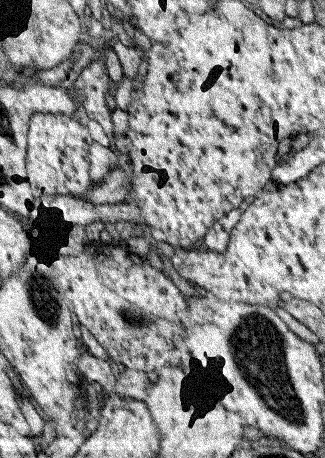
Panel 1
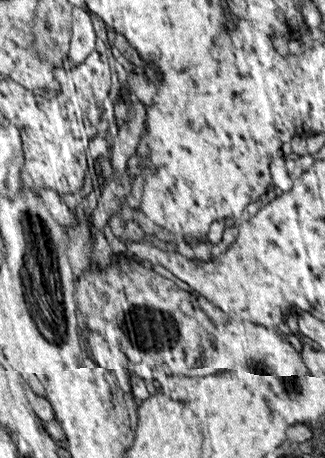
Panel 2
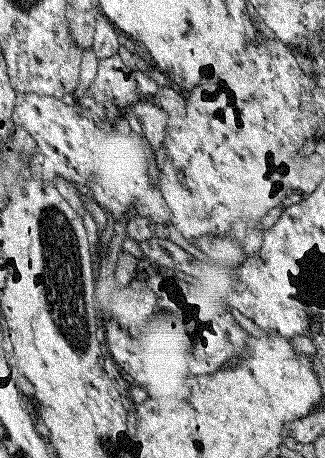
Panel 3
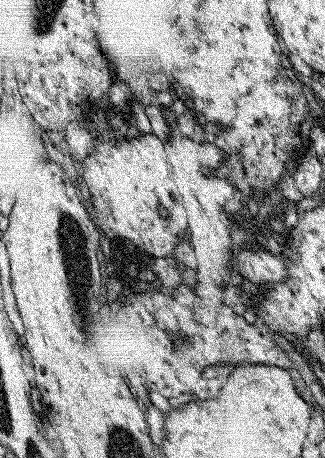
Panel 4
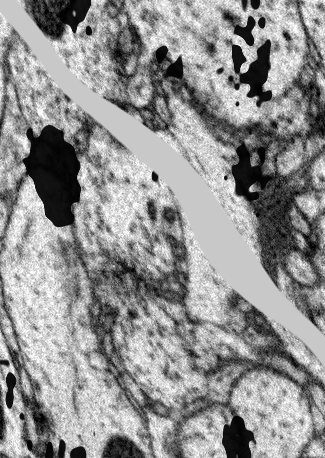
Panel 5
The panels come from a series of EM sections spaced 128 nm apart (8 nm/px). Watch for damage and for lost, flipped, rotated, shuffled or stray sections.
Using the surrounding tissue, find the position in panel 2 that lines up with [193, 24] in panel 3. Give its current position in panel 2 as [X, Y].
[179, 23]

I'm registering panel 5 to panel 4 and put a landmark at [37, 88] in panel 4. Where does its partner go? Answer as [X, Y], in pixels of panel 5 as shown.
[29, 95]

